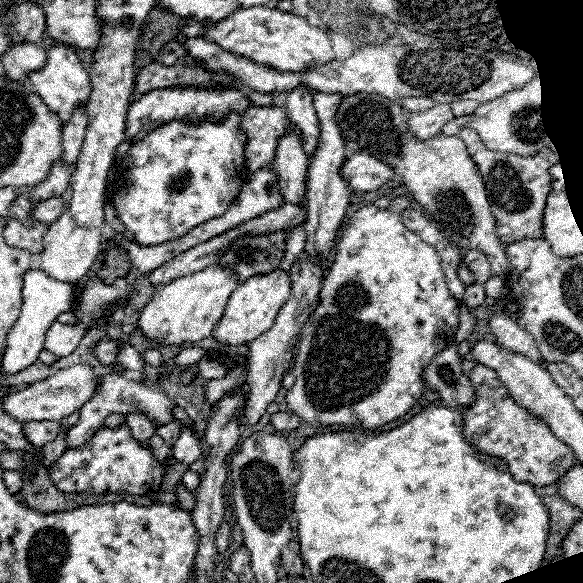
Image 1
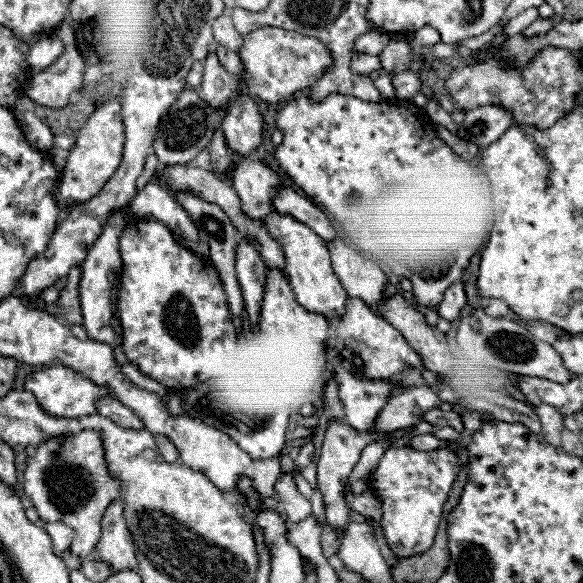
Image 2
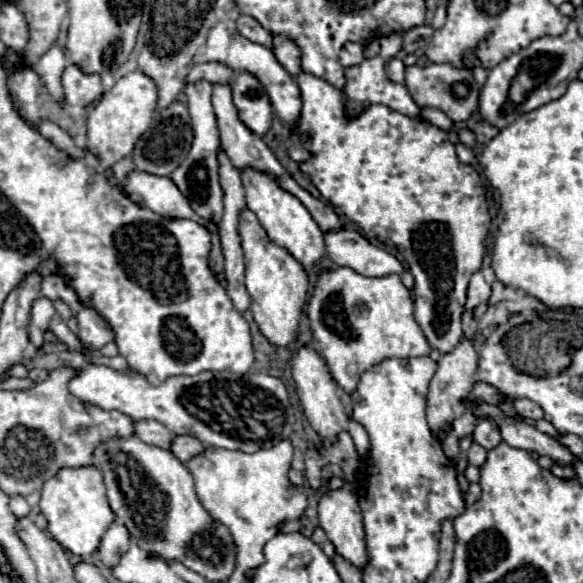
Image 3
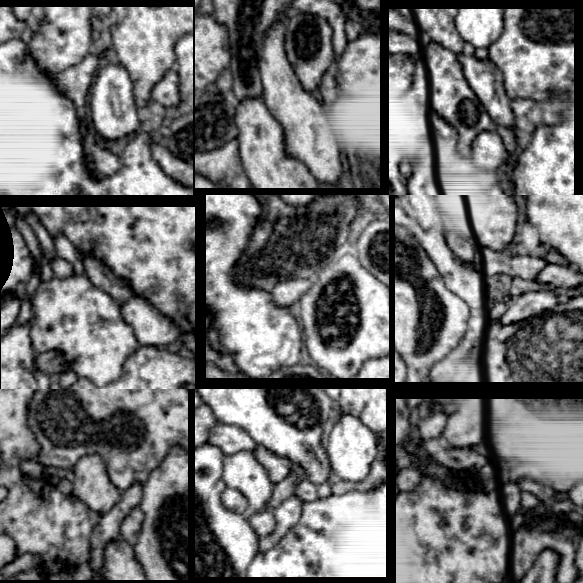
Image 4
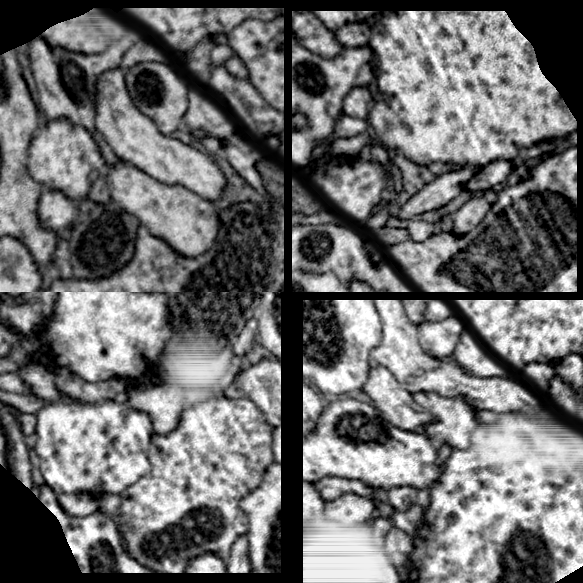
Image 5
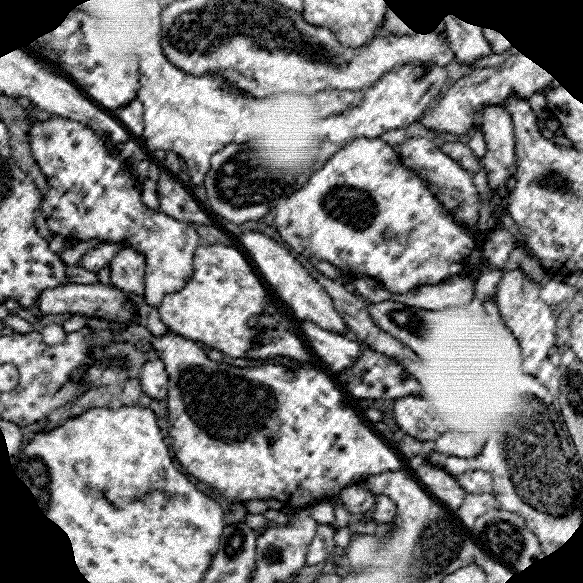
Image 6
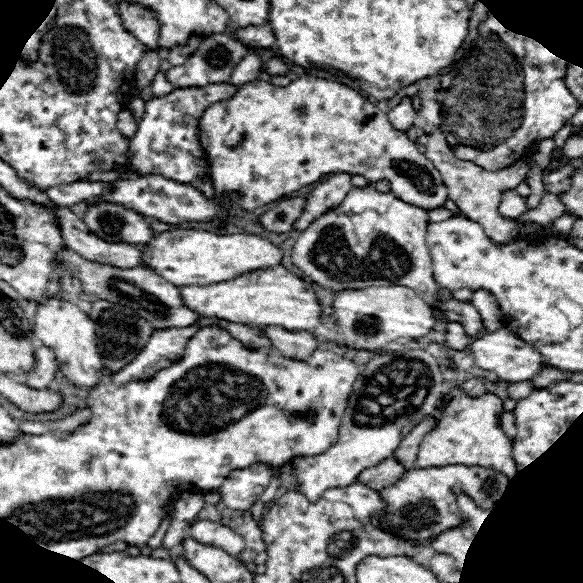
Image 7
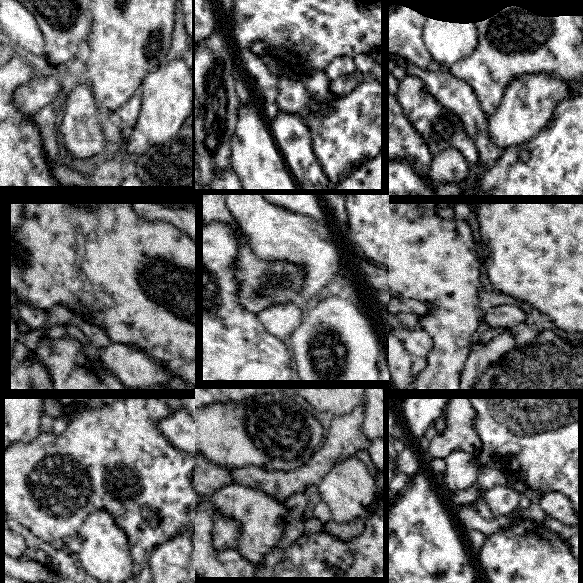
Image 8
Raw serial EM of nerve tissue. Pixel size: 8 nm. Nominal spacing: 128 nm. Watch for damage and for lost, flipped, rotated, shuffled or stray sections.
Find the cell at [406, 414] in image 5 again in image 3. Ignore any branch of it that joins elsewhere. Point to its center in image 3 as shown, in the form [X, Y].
[339, 513]

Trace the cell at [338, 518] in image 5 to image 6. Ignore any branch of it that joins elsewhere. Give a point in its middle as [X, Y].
[196, 117]

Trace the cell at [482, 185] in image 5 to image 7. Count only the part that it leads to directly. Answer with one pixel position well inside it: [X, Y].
[402, 117]

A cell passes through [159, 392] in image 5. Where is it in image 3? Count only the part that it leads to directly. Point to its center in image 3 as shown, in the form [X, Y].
[95, 331]

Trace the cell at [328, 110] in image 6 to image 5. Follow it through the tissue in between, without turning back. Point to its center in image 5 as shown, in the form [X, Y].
[333, 488]

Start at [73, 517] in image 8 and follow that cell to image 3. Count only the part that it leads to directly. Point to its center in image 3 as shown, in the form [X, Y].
[49, 419]

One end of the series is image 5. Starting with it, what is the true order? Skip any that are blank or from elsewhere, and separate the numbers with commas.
5, 4, 8, 7, 3, 6, 2, 1

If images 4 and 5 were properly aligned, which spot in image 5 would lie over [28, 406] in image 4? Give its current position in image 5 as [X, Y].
[107, 548]

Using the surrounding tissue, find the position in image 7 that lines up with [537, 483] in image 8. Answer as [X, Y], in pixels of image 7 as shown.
[566, 147]

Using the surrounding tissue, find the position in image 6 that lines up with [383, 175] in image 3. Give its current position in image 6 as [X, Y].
[296, 429]

